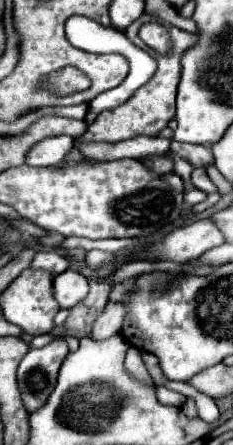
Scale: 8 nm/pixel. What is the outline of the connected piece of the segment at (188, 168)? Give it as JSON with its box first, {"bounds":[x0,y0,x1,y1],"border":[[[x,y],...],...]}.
{"bounds":[171,154,193,190],"border":[[[171,154],[173,156],[173,160],[175,160],[175,172],[183,178],[183,182],[185,182],[185,190],[191,190],[193,188],[193,184],[191,184],[191,172],[193,172],[193,166],[189,164],[189,162],[183,162],[177,154]]]}

